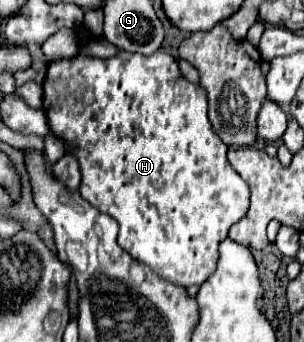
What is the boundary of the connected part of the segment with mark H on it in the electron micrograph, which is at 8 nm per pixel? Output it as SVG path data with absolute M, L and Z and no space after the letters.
M120 50L118 56L108 58L108 60L98 60L98 58L86 58L86 56L74 56L74 58L64 58L64 60L56 60L48 66L48 74L44 80L44 110L48 116L48 124L50 130L56 138L68 142L74 150L72 154L78 158L80 162L80 172L82 172L82 182L80 182L80 196L90 202L94 208L106 212L108 216L112 216L118 226L120 226L120 234L118 234L118 244L122 250L126 250L134 260L148 264L148 268L156 274L160 274L162 278L174 282L174 284L182 284L182 286L192 286L192 284L204 284L216 270L216 262L218 262L218 244L228 236L228 230L232 224L236 224L250 206L250 190L248 184L232 170L228 158L226 158L226 150L228 146L224 142L220 142L218 134L214 134L210 122L208 122L208 104L206 104L206 94L200 86L188 82L178 64L174 62L174 58L164 52L164 50L156 50L150 56L142 56L142 54L130 54Z

